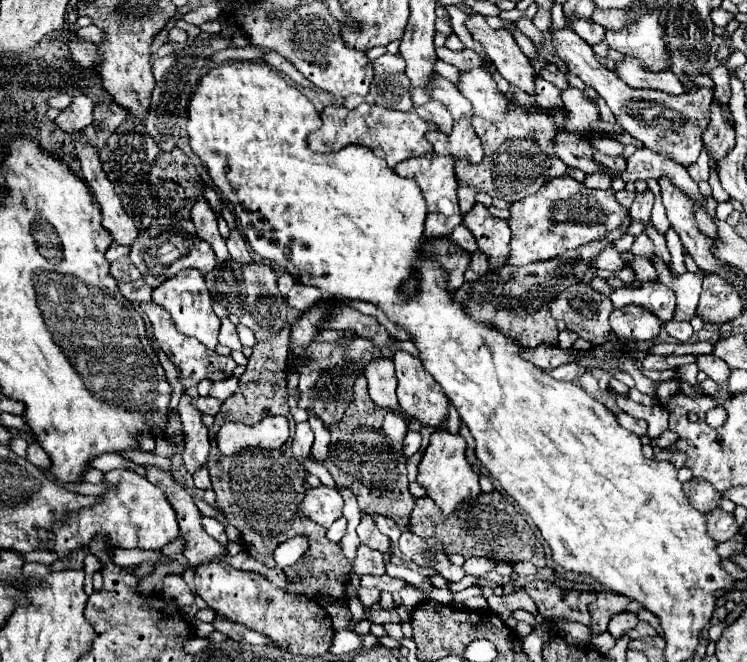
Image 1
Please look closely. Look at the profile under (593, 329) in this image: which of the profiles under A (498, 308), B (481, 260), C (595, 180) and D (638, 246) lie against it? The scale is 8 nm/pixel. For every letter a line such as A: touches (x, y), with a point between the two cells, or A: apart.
A: touches (558, 295)
B: apart
C: apart
D: apart

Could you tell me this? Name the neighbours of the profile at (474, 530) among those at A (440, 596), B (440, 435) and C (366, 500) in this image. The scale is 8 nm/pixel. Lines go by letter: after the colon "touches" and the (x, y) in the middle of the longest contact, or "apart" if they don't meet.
A: apart
B: touches (455, 510)
C: touches (411, 510)

